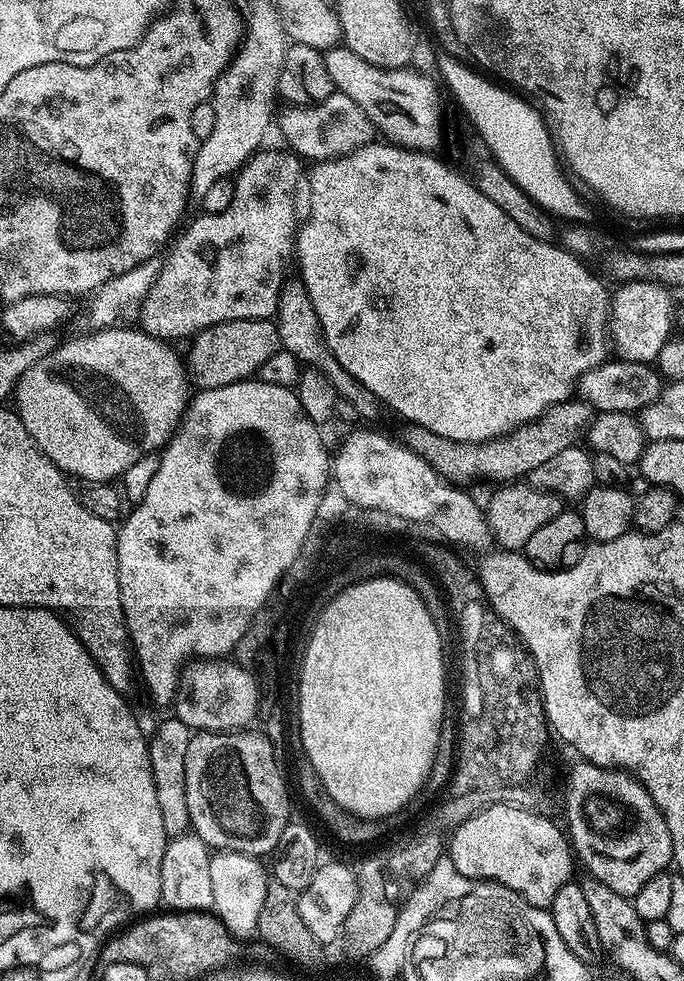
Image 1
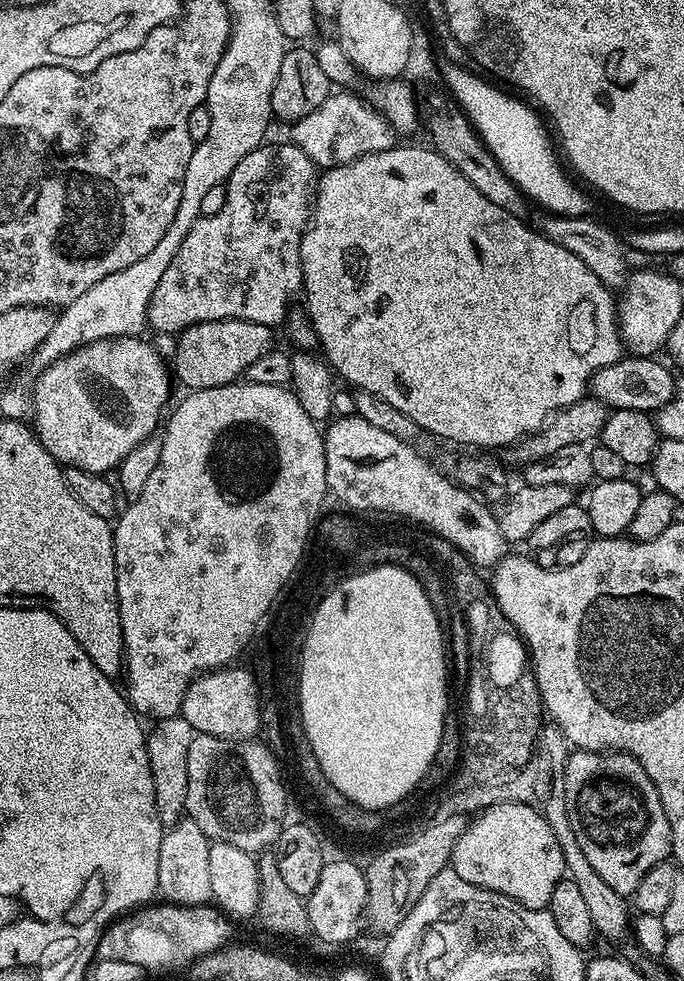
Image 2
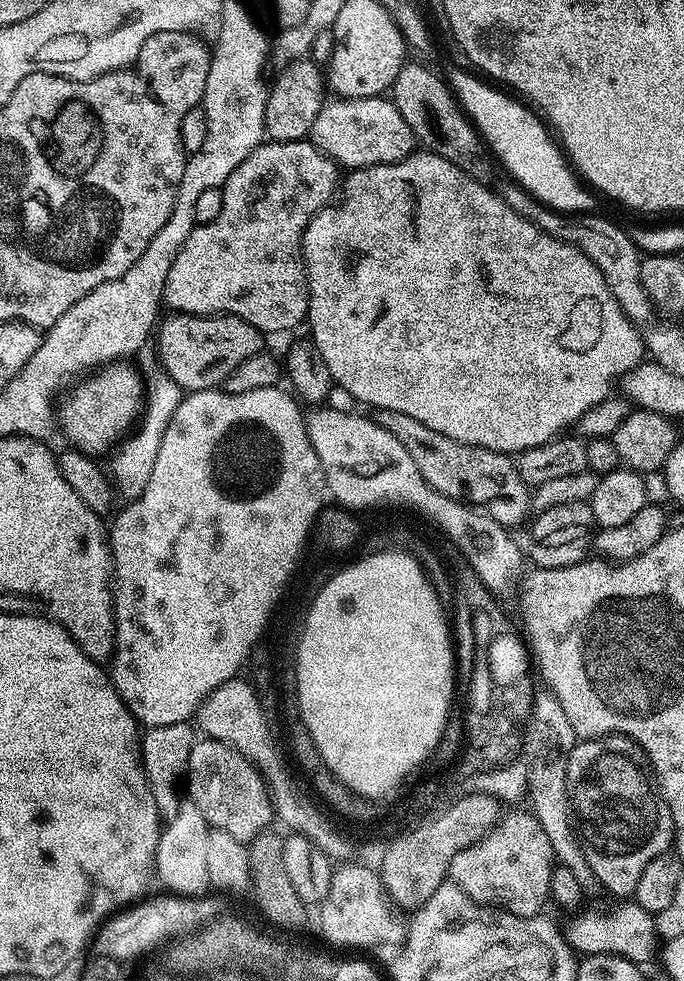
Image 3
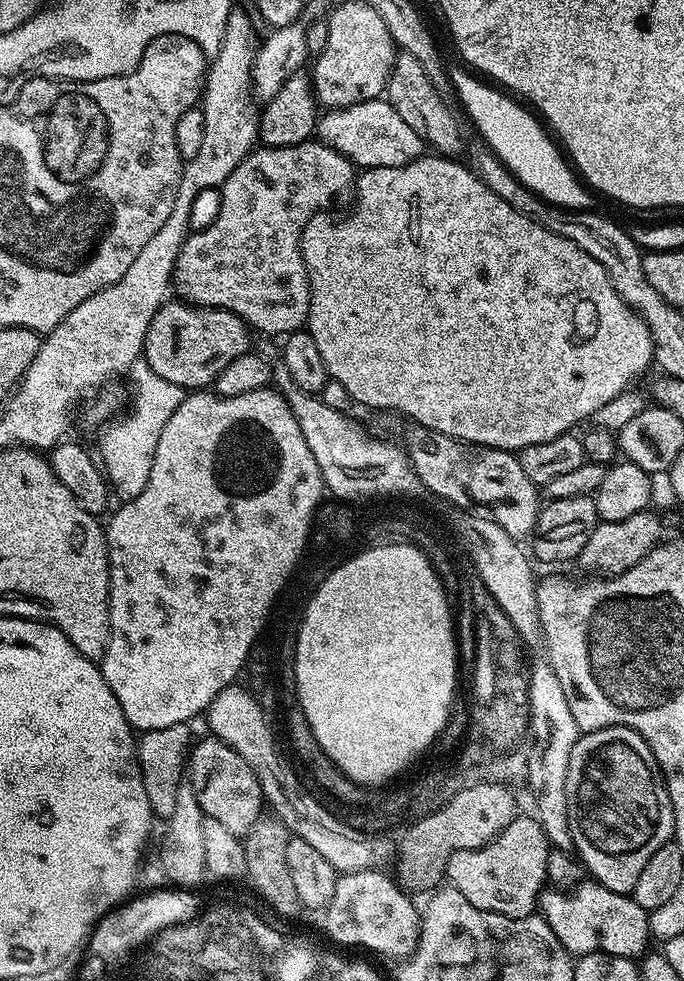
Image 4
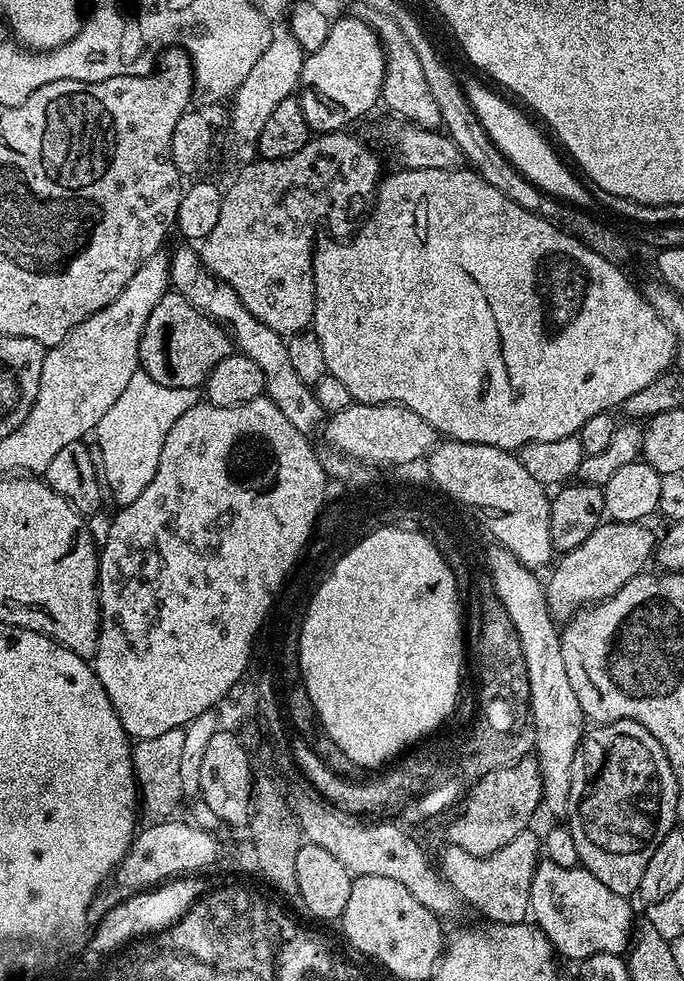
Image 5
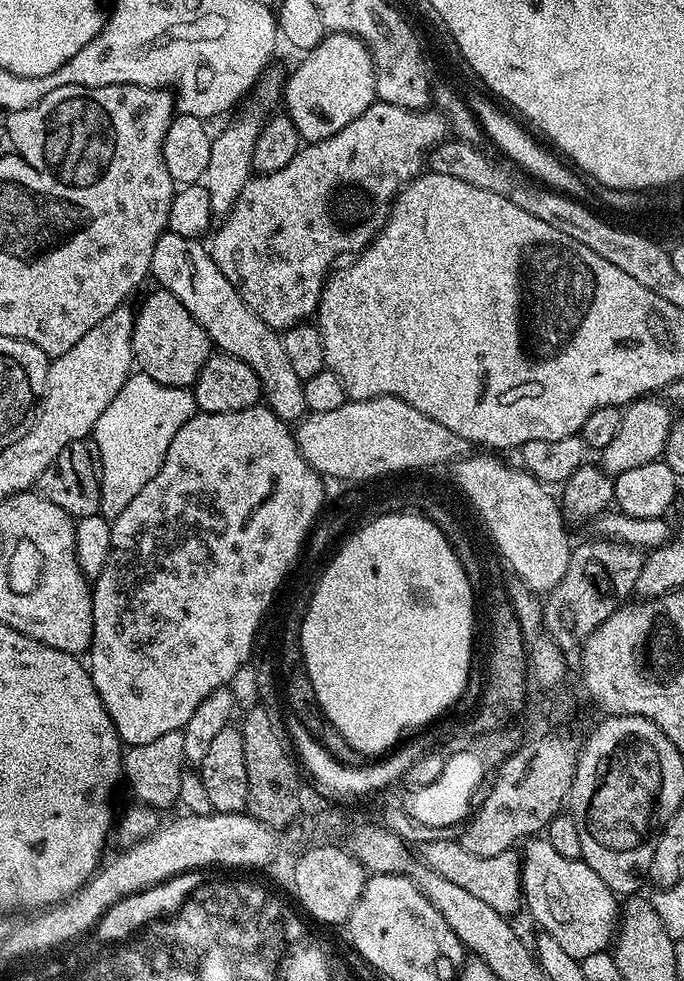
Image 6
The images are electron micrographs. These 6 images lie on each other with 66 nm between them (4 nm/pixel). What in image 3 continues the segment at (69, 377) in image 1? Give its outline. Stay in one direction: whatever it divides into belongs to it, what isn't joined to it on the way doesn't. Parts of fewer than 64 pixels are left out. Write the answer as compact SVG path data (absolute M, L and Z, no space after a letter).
M131 363L104 364L95 374L85 375L81 379L85 380L65 398L60 408L60 428L75 451L93 458L100 458L103 452L111 453L141 419L146 404L146 384L141 373L128 364Z

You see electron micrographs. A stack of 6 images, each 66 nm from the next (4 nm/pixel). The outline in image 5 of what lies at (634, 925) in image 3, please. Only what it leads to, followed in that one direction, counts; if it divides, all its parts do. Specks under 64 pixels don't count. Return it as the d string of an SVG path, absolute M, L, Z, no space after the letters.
M547 858L541 859L536 866L534 882L530 886L530 916L537 928L541 928L546 938L552 943L561 957L564 956L573 962L590 958L594 954L614 954L615 956L627 953L630 941L634 936L632 928L632 903L626 896L614 894L610 886L602 886L594 874L590 874L583 866L567 868L558 866Z

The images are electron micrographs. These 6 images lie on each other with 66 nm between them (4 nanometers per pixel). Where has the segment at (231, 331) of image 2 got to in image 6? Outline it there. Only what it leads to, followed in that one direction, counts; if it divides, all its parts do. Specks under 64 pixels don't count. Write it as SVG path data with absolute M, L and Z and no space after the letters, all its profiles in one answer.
M157 287L156 292L152 292L140 304L140 309L135 309L134 334L132 335L132 359L135 367L139 371L146 373L154 382L162 382L166 386L175 388L187 388L195 385L198 374L202 366L207 362L209 356L214 351L212 340L208 336L208 331L170 294L165 288Z

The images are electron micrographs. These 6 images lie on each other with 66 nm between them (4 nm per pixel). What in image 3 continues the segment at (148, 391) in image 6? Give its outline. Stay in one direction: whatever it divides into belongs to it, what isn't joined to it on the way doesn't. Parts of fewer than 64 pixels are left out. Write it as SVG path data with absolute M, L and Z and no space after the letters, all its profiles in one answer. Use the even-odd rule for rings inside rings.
M149 342L140 347L138 353L139 369L142 371L145 383L150 391L146 396L146 409L143 411L142 419L138 427L115 449L111 457L112 468L110 467L110 479L115 491L120 492L125 497L125 501L137 500L146 490L146 485L150 483L150 473L154 471L154 462L158 459L158 446L162 446L162 434L174 418L174 410L178 410L182 399L182 390L164 365L158 359L158 349L155 343ZM140 428L140 429L139 429ZM116 456L116 457L115 457Z

